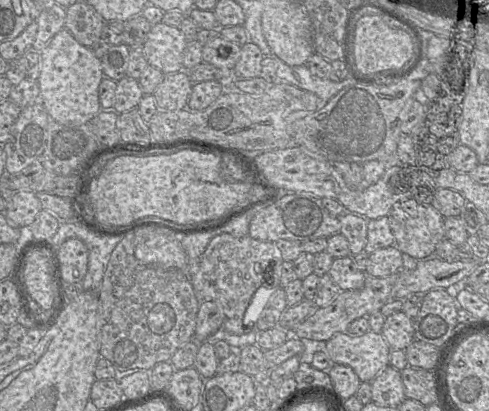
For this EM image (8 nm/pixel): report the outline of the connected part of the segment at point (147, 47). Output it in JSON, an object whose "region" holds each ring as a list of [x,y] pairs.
{"region":[[[161,22],[152,26],[142,50],[150,66],[170,75],[184,70],[187,41],[179,27]]]}

